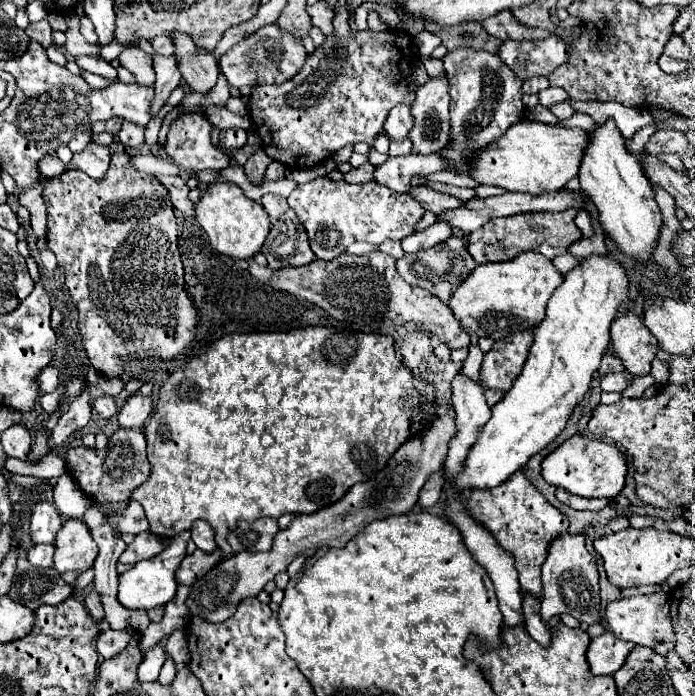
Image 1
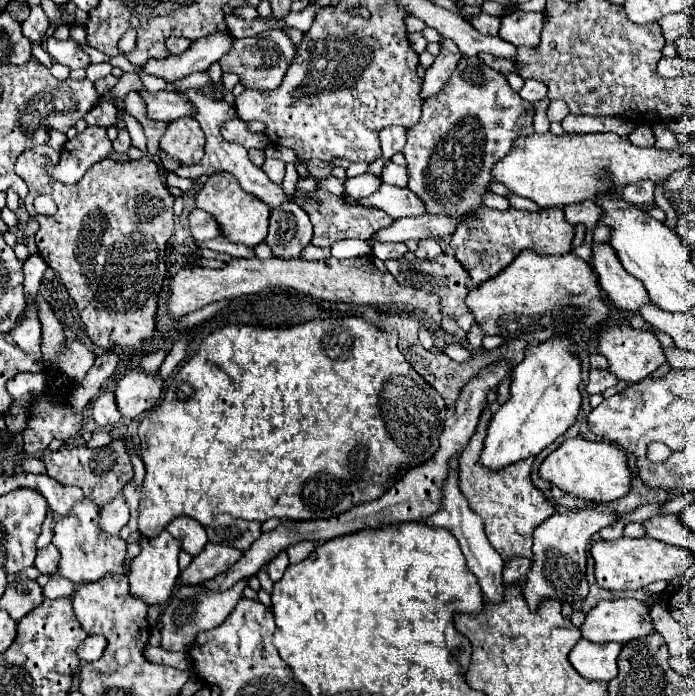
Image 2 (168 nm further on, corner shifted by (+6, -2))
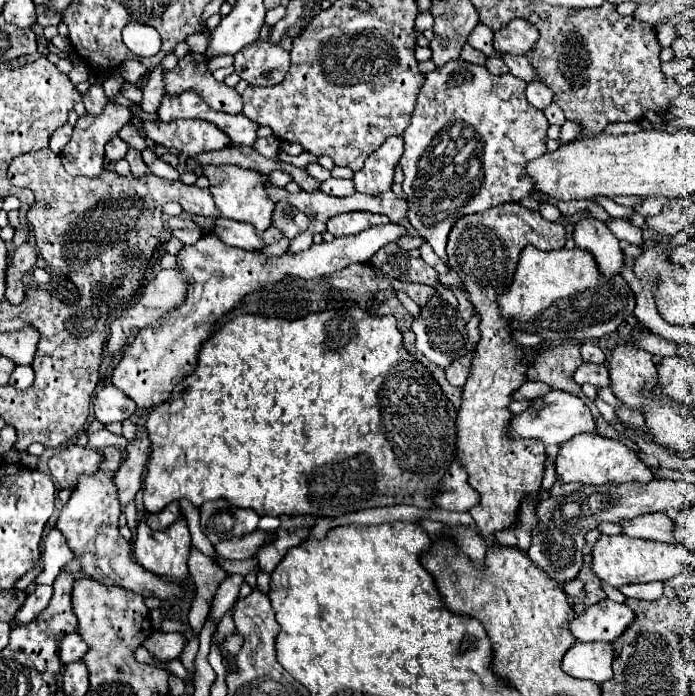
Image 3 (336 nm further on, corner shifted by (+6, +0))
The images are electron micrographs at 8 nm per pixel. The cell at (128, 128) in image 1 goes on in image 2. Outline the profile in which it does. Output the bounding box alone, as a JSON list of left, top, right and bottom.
[113,130,131,154]

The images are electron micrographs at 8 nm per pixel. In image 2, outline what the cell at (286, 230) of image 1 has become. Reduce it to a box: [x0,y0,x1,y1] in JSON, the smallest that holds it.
[265,204,313,258]

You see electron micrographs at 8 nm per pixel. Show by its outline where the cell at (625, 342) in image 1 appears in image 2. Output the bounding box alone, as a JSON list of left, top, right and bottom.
[599,326,665,384]

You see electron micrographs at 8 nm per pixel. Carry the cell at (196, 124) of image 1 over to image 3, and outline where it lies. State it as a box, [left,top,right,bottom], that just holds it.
[143,120,229,158]

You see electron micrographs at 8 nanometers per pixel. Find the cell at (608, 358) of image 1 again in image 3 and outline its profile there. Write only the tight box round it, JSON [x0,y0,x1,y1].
[581,342,605,364]

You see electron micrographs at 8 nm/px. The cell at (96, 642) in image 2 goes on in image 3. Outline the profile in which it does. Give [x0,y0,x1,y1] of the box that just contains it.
[61,632,89,664]

